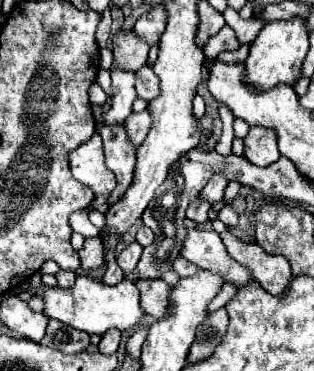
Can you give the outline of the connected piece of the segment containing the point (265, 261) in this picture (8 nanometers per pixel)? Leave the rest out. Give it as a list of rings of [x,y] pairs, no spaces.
[[[222,235],[222,241],[234,261],[244,265],[270,295],[282,295],[292,279],[290,263],[282,255],[270,255],[256,243],[238,243],[236,237]]]

